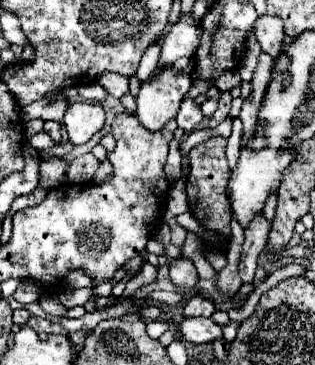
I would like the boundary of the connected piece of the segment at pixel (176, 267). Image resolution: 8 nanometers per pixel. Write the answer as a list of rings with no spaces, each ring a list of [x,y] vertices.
[[[178,257],[170,265],[170,279],[178,289],[194,289],[198,283],[198,271],[188,257]]]

